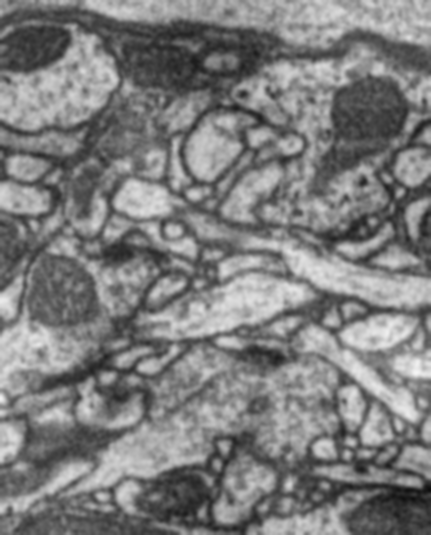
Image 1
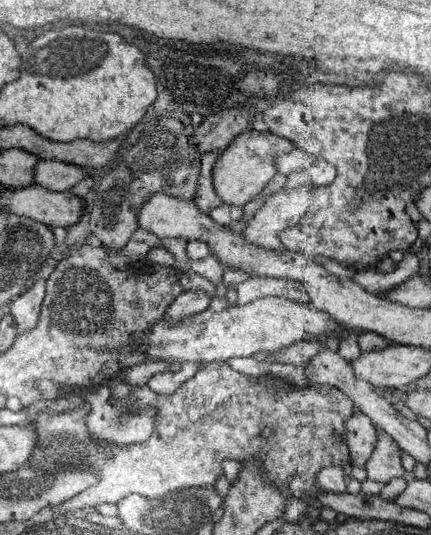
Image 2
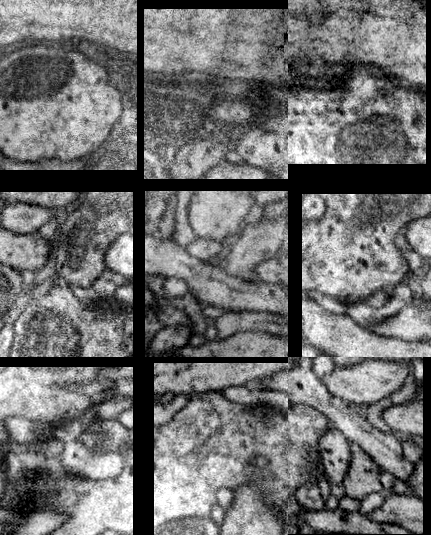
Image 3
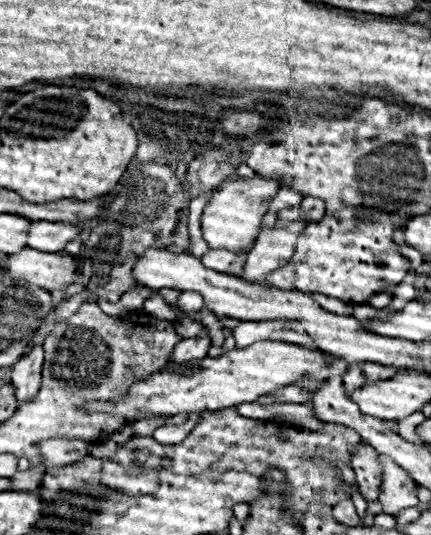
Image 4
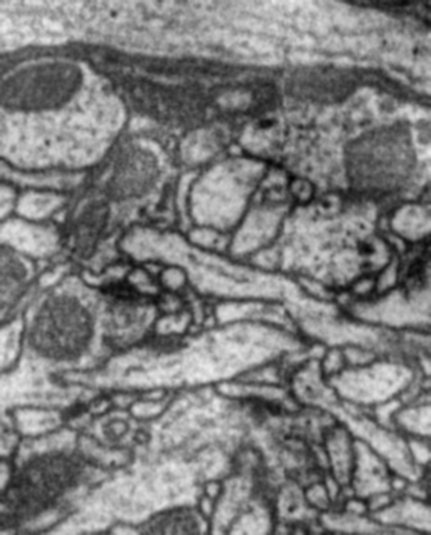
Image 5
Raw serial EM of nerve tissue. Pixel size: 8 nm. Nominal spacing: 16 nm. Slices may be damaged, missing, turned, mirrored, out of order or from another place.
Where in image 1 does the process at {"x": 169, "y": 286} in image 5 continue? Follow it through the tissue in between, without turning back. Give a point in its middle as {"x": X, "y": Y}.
{"x": 172, "y": 231}

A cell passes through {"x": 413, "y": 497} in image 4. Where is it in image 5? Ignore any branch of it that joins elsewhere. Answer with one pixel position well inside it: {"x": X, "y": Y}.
{"x": 370, "y": 475}

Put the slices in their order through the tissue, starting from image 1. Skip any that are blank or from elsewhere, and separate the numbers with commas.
1, 2, 3, 4, 5

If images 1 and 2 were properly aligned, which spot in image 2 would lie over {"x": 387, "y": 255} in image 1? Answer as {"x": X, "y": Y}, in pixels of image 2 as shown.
{"x": 409, "y": 290}

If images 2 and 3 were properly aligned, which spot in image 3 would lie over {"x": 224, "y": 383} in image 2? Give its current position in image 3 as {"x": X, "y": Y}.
{"x": 217, "y": 412}

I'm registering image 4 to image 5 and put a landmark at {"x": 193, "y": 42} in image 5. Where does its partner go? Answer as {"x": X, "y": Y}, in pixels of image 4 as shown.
{"x": 198, "y": 65}

